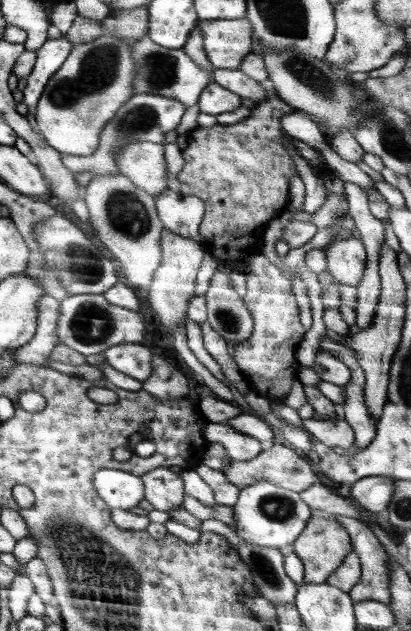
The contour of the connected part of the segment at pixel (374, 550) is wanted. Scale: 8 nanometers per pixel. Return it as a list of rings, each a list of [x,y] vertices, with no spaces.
[[[332,516],[343,528],[346,528],[353,542],[353,551],[361,558],[362,578],[349,592],[355,602],[361,600],[378,600],[390,604],[392,600],[387,554],[373,532],[355,518]]]

